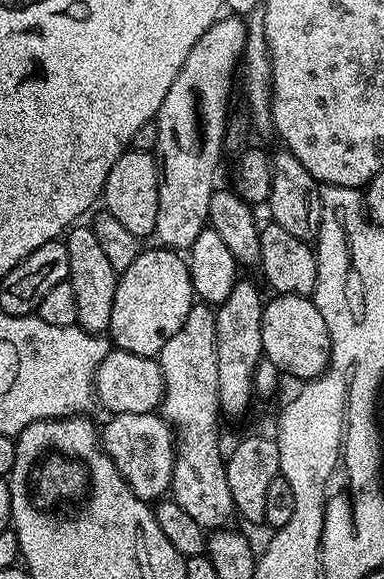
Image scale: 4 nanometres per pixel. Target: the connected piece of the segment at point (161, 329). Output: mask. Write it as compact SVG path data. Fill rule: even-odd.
M165 247L155 248L145 248L136 256L134 263L130 263L130 267L126 267L126 271L119 274L114 291L114 311L110 311L108 328L111 344L115 348L143 357L156 357L160 354L162 347L166 347L166 339L170 339L170 335L178 335L182 323L186 323L194 304L187 260L177 250Z

